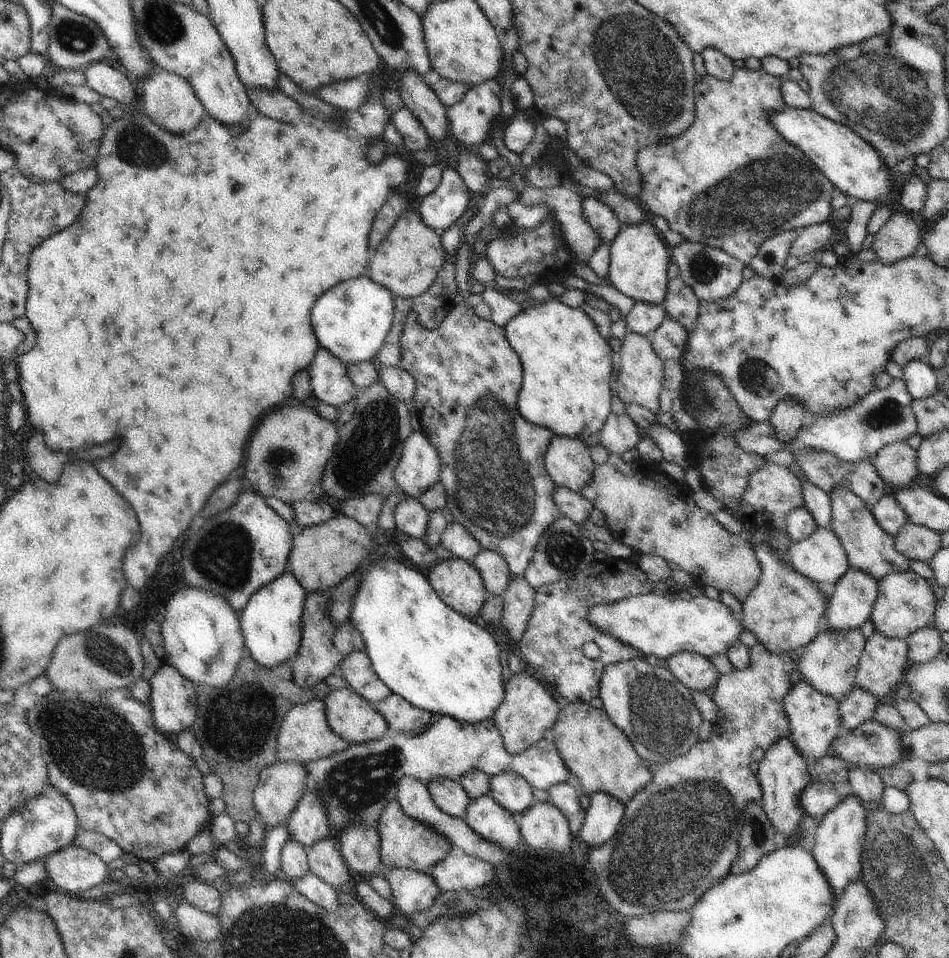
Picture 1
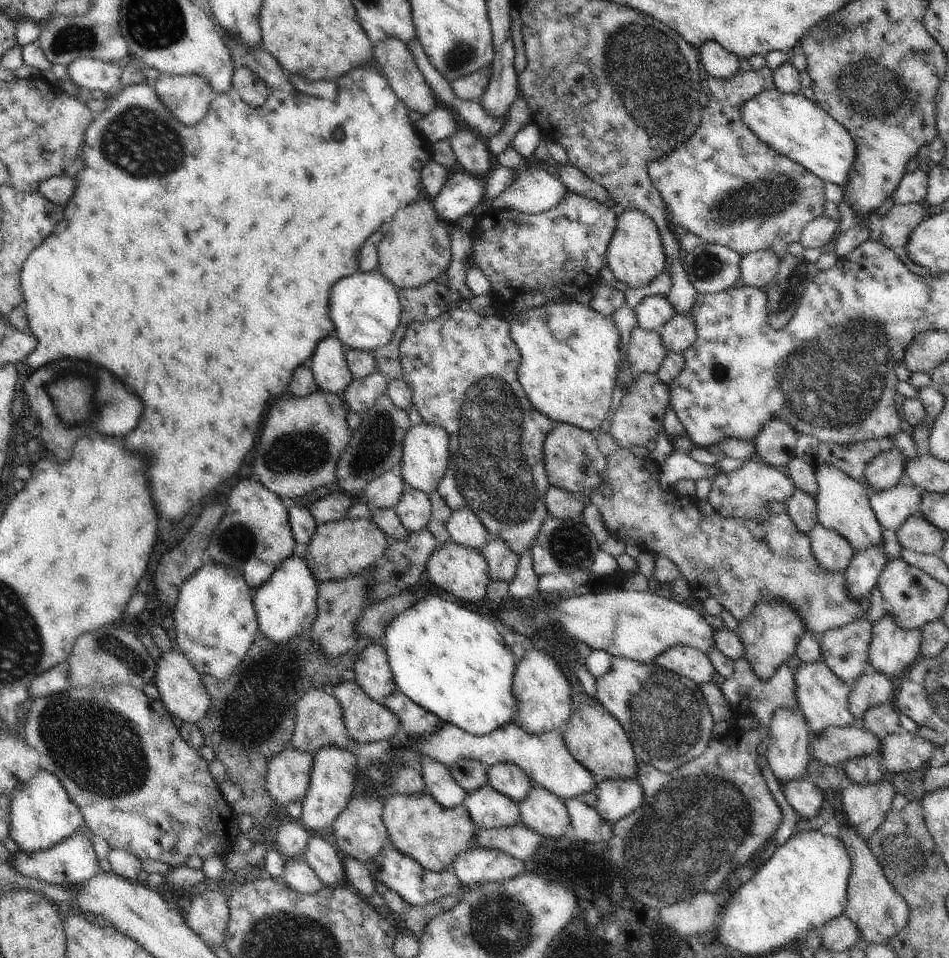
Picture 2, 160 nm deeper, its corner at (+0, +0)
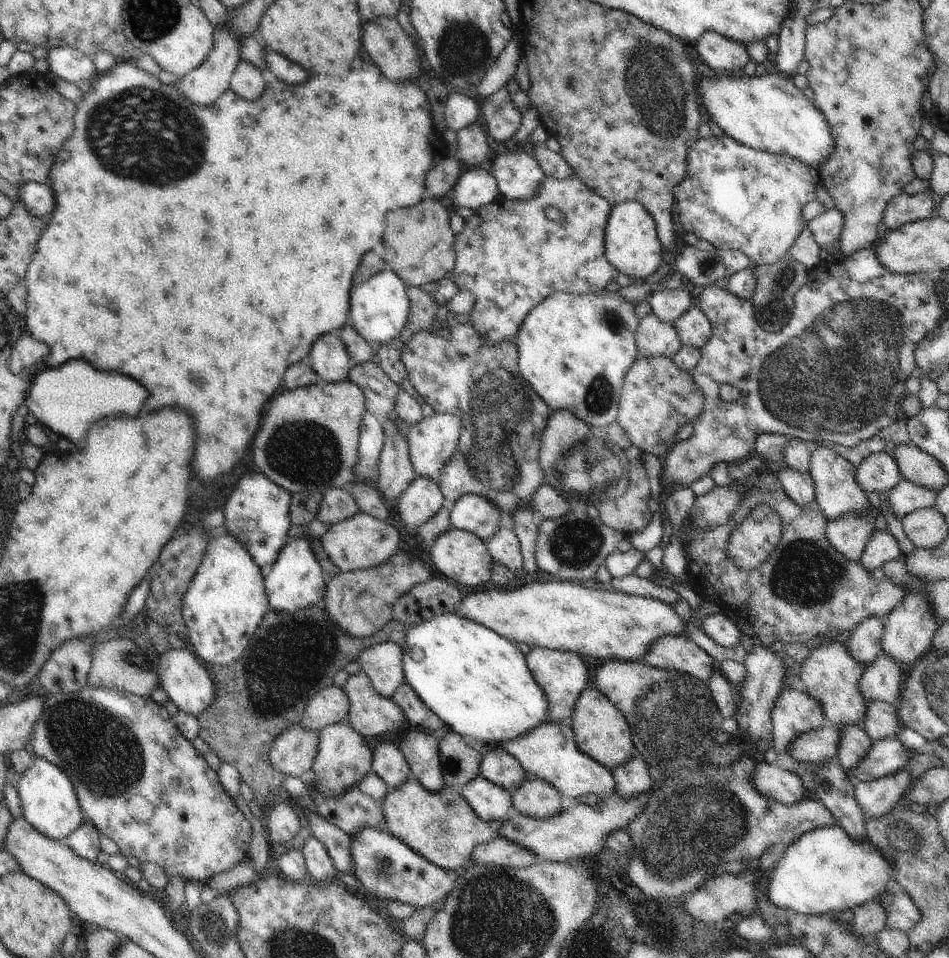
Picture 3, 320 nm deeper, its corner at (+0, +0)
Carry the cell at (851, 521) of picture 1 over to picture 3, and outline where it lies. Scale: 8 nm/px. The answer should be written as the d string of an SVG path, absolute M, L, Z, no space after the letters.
M818 445L811 451L808 471L815 484L815 501L819 504L828 522L846 513L861 513L862 511L867 513L870 503L866 498L867 494L856 480L857 467L846 457L826 445Z

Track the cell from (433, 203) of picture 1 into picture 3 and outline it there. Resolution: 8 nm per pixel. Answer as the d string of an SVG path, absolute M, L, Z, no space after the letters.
M482 166L460 175L451 192L454 203L476 210L502 197L496 177Z

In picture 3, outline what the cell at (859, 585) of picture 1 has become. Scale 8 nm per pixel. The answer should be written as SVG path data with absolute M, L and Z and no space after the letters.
M876 529L866 543L860 562L872 573L882 568L888 561L903 558L898 540L888 529Z

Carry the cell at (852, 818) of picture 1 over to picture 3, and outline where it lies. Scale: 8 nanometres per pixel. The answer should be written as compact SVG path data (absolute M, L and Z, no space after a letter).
M905 767L873 781L855 783L855 799L867 818L881 817L896 808L911 785L911 776Z

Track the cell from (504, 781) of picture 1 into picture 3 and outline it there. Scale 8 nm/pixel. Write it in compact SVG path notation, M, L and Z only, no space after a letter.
M504 747L488 750L482 759L479 774L510 794L526 780L526 771Z

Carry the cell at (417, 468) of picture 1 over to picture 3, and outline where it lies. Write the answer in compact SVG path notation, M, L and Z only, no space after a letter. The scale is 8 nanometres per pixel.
M435 412L432 416L424 417L420 422L411 426L406 432L406 438L409 444L409 455L417 476L438 481L446 461L452 458L454 451L460 446L462 431L462 419L452 412L450 414Z

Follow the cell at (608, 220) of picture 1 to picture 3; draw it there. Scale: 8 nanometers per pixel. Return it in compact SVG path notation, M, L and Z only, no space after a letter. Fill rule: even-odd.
M575 174L569 176L567 179L557 179L544 177L541 182L540 189L532 196L531 199L522 199L521 201L508 200L507 198L500 197L498 200L490 204L477 208L473 214L465 219L464 230L455 235L455 251L457 252L457 261L455 267L447 274L446 278L458 287L458 290L472 292L475 296L475 302L472 310L469 312L471 316L471 325L477 330L479 337L483 339L486 347L495 347L501 342L510 341L516 344L519 330L521 329L524 319L534 310L545 298L552 296L555 292L569 292L575 295L587 295L590 293L601 294L606 290L608 284L612 284L617 276L620 274L619 270L612 266L605 255L605 228L609 219L610 211L612 210L611 204L590 190L582 180ZM552 206L558 208L565 216L565 222L554 222L548 220L544 210Z

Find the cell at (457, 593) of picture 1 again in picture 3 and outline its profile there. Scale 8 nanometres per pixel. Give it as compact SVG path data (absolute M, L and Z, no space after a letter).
M452 527L441 534L430 548L431 559L436 570L451 581L464 584L464 586L478 586L478 584L490 582L491 568L494 564L493 556L487 549L487 543L476 534Z

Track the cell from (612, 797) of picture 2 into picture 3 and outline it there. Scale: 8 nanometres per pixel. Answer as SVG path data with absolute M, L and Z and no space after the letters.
M636 753L612 771L619 796L630 798L654 786L649 764Z

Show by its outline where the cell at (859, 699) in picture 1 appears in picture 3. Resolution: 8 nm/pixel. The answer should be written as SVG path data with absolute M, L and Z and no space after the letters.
M886 654L880 655L859 680L859 689L865 701L881 700L892 704L901 695L902 671L901 662Z

